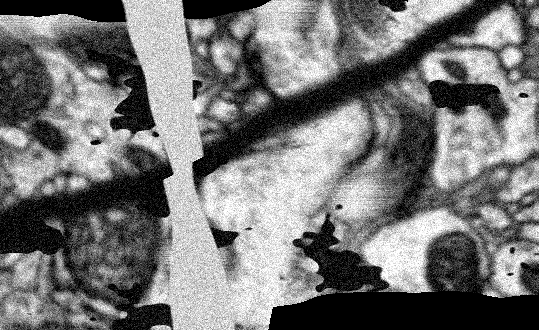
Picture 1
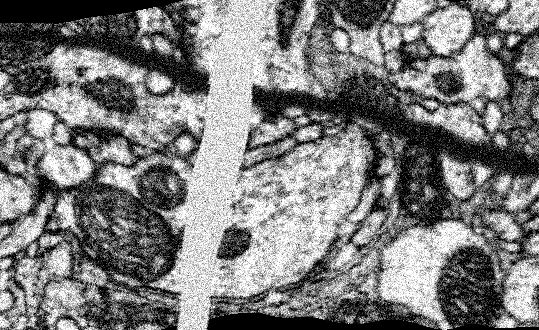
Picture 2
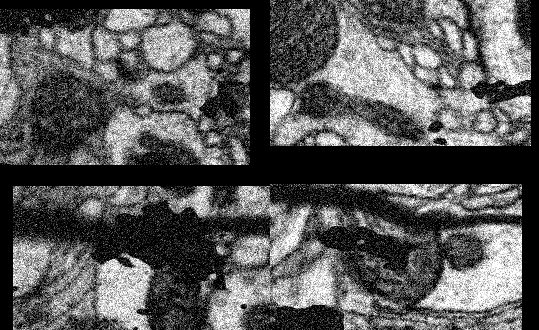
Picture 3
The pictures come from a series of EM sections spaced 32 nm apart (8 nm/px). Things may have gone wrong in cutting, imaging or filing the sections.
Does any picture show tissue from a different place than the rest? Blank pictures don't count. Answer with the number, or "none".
none

